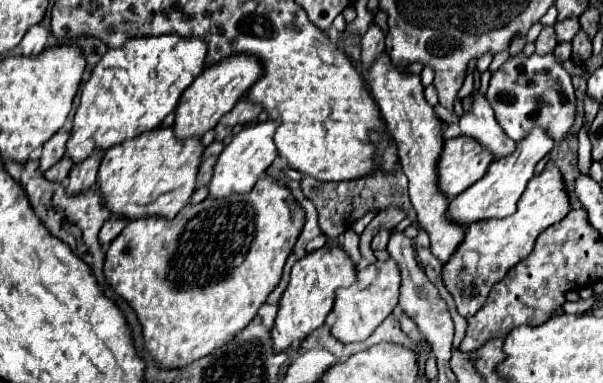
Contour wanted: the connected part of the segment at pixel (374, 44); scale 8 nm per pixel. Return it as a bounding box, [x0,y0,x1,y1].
[362,23,384,67]

